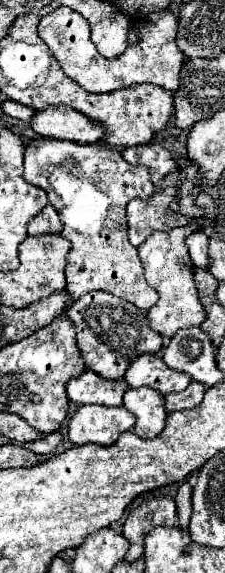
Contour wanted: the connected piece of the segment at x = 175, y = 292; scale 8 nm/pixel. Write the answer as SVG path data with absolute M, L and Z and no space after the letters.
M186 224L186 226L172 228L168 232L154 232L152 236L148 236L146 242L142 242L138 246L138 256L140 256L142 268L144 268L144 278L160 294L158 304L152 306L152 310L148 310L146 316L148 316L152 330L156 330L168 338L172 334L176 334L176 330L180 330L180 328L200 326L204 322L204 310L200 306L198 290L194 284L194 266L192 266L188 248L186 248L188 234L194 234L198 230L200 230L200 226Z

